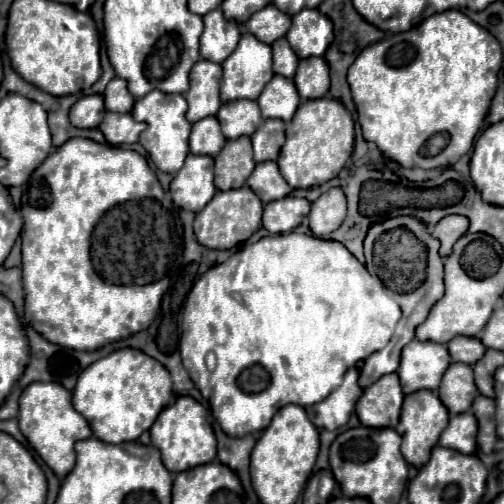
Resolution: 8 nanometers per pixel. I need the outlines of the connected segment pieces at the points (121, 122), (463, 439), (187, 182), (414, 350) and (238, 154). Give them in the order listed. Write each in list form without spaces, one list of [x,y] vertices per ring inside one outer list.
[[[106,112],[100,130],[106,138],[108,144],[120,146],[120,144],[134,144],[138,142],[140,132],[144,130],[144,124],[136,122],[130,114],[116,114],[116,112]]]
[[[464,412],[460,416],[452,416],[448,428],[440,436],[440,446],[444,448],[456,448],[458,452],[464,454],[474,454],[476,452],[476,418],[472,412]]]
[[[188,154],[184,166],[170,184],[174,206],[190,212],[200,212],[214,194],[214,158]]]
[[[412,340],[412,344],[404,346],[398,368],[402,392],[412,394],[422,388],[436,390],[448,366],[450,356],[444,344]]]
[[[248,136],[228,140],[216,156],[216,188],[234,190],[242,188],[252,174],[256,162],[252,158],[252,144]]]

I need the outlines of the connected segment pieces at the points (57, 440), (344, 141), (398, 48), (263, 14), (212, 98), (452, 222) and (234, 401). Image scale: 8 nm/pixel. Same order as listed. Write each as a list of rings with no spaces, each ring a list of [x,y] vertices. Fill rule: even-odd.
[[[32,382],[20,396],[20,412],[18,412],[20,432],[26,436],[30,446],[38,452],[38,456],[52,468],[52,472],[62,480],[72,472],[76,464],[74,444],[78,440],[86,440],[92,436],[88,422],[72,408],[72,394],[56,382]]]
[[[328,96],[320,100],[306,100],[300,104],[296,116],[288,124],[288,136],[278,156],[278,168],[292,188],[320,186],[338,176],[338,172],[350,158],[352,148],[354,120],[344,108],[344,104]]]
[[[460,10],[438,12],[408,32],[390,34],[388,38],[370,44],[348,68],[348,84],[364,140],[374,142],[386,158],[398,162],[404,168],[418,166],[432,170],[452,166],[474,146],[474,138],[484,122],[484,116],[488,114],[492,96],[498,88],[500,66],[502,50],[498,40]],[[438,132],[446,132],[450,136],[448,146],[436,156],[422,156],[422,146],[430,136]]]
[[[268,4],[266,8],[250,16],[250,20],[246,22],[246,28],[264,44],[272,44],[278,38],[286,36],[290,28],[290,18],[284,16],[284,12],[280,12],[274,4]]]
[[[198,60],[190,72],[190,90],[184,94],[188,100],[186,118],[194,124],[206,116],[216,116],[220,108],[220,80],[222,68],[210,60]]]
[[[444,216],[432,230],[432,236],[440,242],[440,256],[446,258],[452,252],[452,244],[464,236],[468,230],[468,220],[464,216]]]
[[[290,232],[290,234],[278,234],[278,236],[266,236],[262,240],[258,240],[256,244],[246,244],[244,248],[240,248],[236,254],[232,254],[224,264],[210,268],[190,290],[186,304],[184,304],[184,314],[182,314],[182,336],[180,336],[180,354],[182,354],[182,362],[184,368],[188,370],[192,382],[196,384],[196,388],[202,392],[204,398],[208,398],[210,408],[214,418],[218,420],[220,428],[232,436],[232,438],[242,438],[250,432],[258,432],[268,428],[272,416],[276,414],[278,408],[282,408],[284,404],[298,404],[298,406],[312,406],[320,400],[324,400],[334,388],[340,386],[340,380],[344,376],[344,372],[348,368],[352,368],[358,360],[366,360],[372,352],[378,352],[380,348],[384,348],[384,344],[388,344],[388,340],[392,338],[394,326],[400,320],[400,306],[386,294],[384,284],[380,284],[378,276],[372,276],[340,242],[334,240],[320,240],[314,236],[306,236],[306,234],[298,234],[298,232]],[[252,364],[262,364],[266,368],[266,372],[270,374],[270,386],[258,394],[246,394],[238,388],[236,378],[238,374],[252,366]]]

